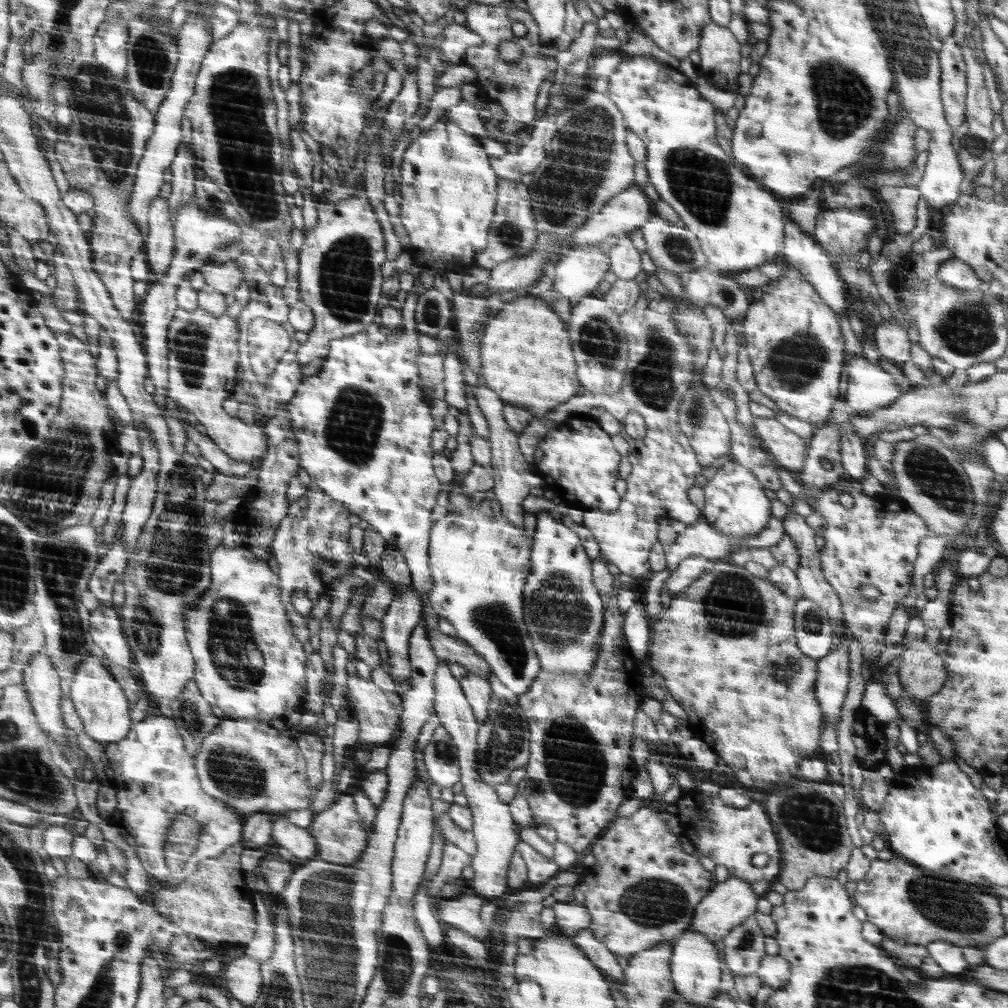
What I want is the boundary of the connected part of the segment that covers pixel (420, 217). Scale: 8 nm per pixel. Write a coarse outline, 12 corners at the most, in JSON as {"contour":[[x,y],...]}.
{"contour":[[438,120],[406,148],[412,264],[467,276],[488,245],[496,174]]}

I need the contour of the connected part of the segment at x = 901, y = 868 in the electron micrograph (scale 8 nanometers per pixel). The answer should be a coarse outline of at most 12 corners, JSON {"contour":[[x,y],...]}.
{"contour":[[900,856],[855,901],[886,938],[985,948],[999,897]]}

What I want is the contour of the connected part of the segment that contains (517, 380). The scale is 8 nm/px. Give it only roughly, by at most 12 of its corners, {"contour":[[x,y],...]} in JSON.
{"contour":[[534,296],[488,320],[481,373],[533,417],[578,394],[566,324]]}

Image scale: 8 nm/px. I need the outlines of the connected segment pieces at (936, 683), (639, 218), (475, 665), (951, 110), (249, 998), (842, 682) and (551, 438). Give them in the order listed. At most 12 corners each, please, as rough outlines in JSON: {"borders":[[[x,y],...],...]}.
{"borders":[[[907,642],[899,659],[903,690],[928,699],[948,676],[936,646]],[[632,186],[576,230],[574,245],[606,242],[652,217],[650,199]],[[427,627],[439,661],[456,662],[469,673],[489,677],[489,665],[456,637]],[[956,39],[942,41],[943,109],[952,128],[965,120],[966,65]],[[243,955],[226,964],[227,988],[247,1007],[263,986],[262,967]],[[849,642],[819,661],[816,696],[830,724],[850,678]],[[570,417],[533,464],[602,512],[624,498],[624,452],[598,419]]]}

